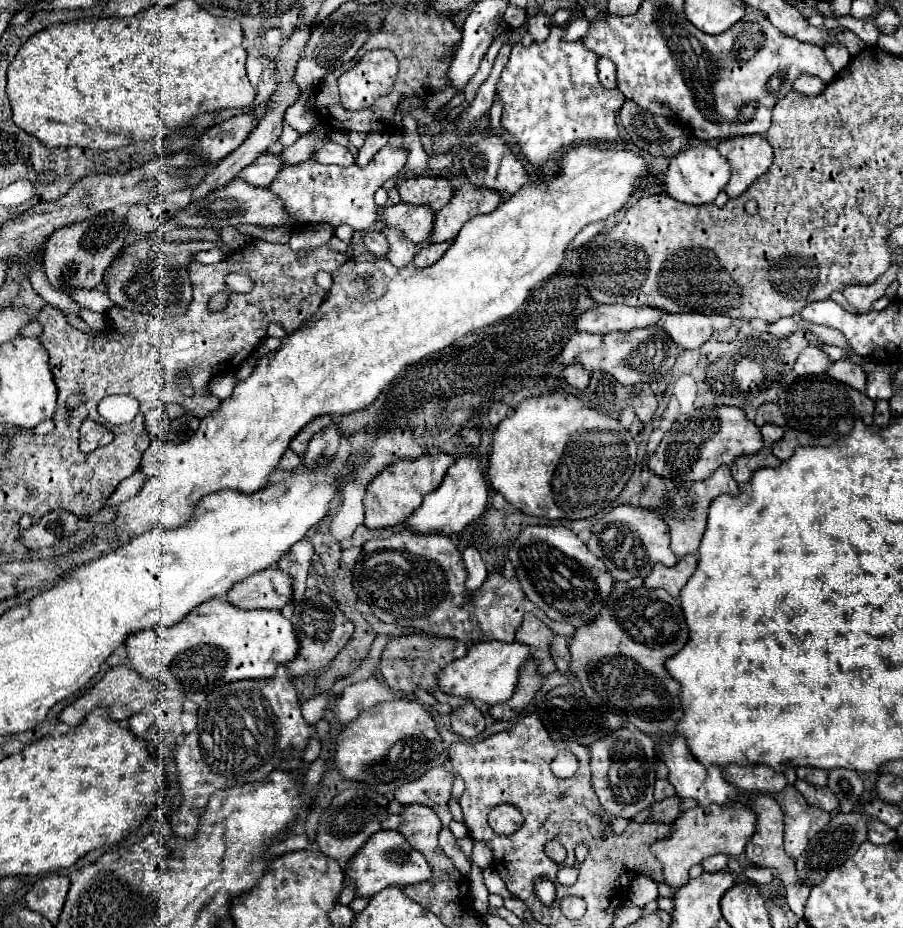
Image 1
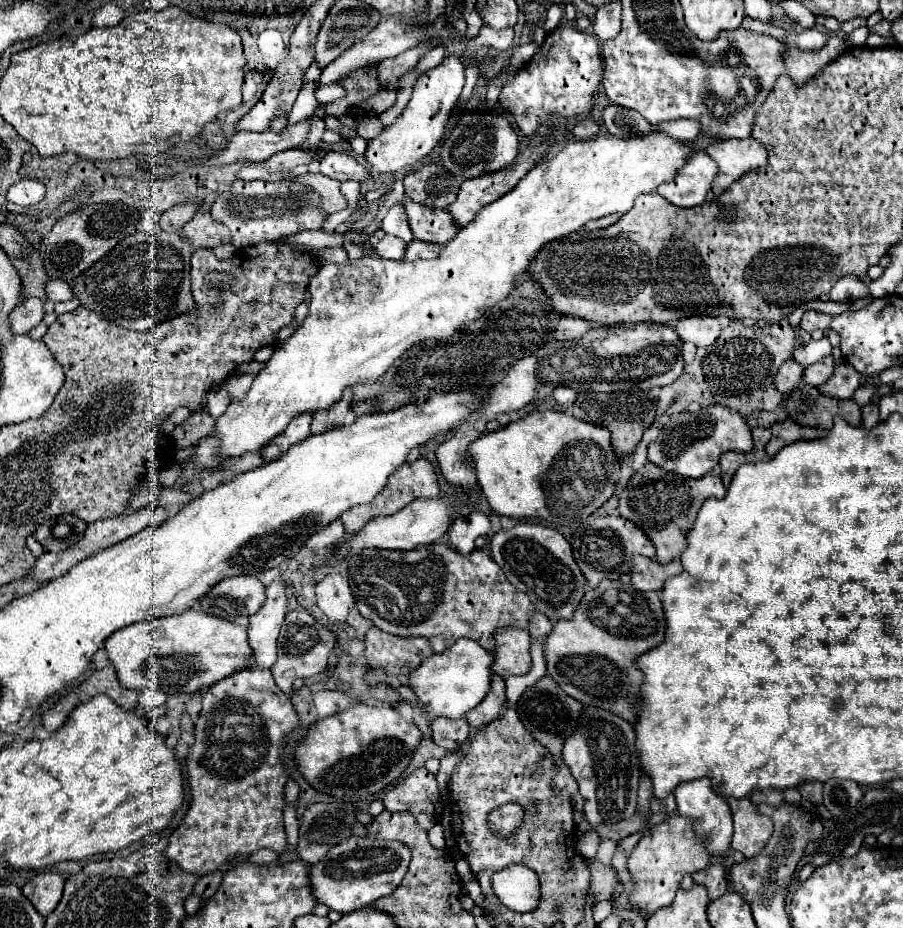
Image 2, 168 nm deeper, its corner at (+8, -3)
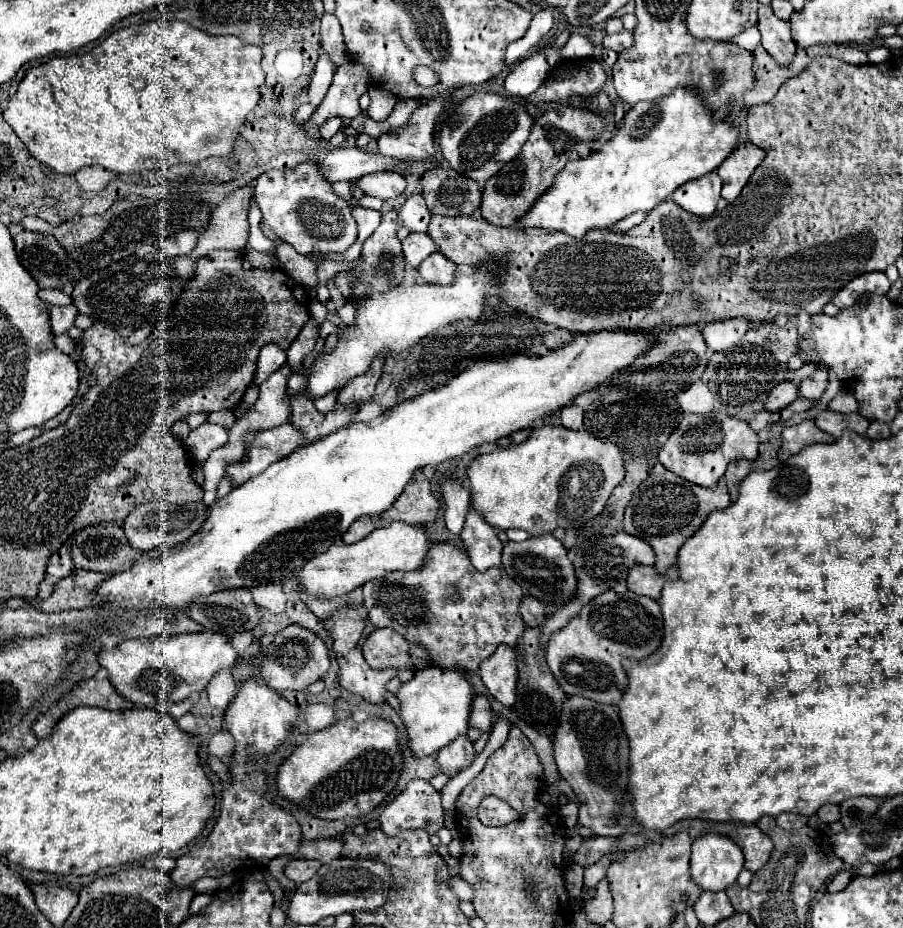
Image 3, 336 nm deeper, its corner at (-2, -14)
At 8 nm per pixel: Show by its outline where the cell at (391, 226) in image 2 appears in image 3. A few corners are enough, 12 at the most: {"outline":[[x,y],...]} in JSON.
{"outline":[[420,192],[400,208],[400,224],[426,232],[430,210]]}

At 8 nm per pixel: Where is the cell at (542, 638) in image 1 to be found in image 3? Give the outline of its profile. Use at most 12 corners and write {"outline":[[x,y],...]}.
{"outline":[[502,644],[480,678],[504,706],[516,702],[516,650]]}

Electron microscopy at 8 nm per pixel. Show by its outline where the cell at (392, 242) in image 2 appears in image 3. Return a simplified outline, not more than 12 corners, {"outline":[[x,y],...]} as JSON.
{"outline":[[426,232],[402,240],[406,264],[420,266],[438,250]]}

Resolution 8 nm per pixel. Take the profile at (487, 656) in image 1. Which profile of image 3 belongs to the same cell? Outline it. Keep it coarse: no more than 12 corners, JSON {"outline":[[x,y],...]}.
{"outline":[[428,666],[396,692],[408,748],[436,754],[466,734],[474,692]]}

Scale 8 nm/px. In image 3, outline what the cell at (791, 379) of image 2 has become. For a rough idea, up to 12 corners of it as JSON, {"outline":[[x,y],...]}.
{"outline":[[780,382],[770,390],[764,408],[782,410],[798,398],[796,382]]}

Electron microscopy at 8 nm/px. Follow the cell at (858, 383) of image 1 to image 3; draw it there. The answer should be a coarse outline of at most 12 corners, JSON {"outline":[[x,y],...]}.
{"outline":[[816,370],[798,382],[798,394],[816,402],[828,386],[828,372]]}

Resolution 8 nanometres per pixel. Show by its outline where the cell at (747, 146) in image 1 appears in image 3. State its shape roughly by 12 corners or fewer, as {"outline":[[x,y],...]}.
{"outline":[[744,142],[718,166],[722,198],[736,200],[764,150]]}

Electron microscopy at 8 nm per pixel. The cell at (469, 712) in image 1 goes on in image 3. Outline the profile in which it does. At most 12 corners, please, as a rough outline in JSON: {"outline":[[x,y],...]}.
{"outline":[[466,736],[444,746],[436,762],[440,772],[456,776],[474,760]]}

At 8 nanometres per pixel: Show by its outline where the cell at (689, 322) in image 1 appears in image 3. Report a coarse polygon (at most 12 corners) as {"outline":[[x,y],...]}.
{"outline":[[748,318],[706,324],[702,336],[710,350],[736,346],[748,332]]}

